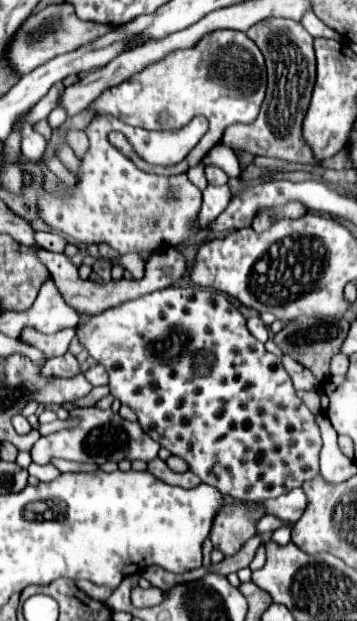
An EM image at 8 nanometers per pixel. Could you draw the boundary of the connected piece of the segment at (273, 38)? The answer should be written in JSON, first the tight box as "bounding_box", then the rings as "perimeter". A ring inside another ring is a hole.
{"bounding_box":[222,17,320,165],"perimeter":[[[276,17],[252,25],[248,29],[248,37],[258,45],[258,49],[264,53],[266,59],[266,71],[268,71],[266,99],[260,107],[258,119],[250,125],[242,123],[230,125],[222,135],[222,143],[252,155],[276,157],[282,161],[296,161],[306,165],[320,165],[318,161],[314,161],[310,147],[300,137],[302,117],[306,115],[306,109],[310,105],[310,95],[316,77],[316,57],[312,47],[314,37],[302,27],[302,23],[292,19],[276,19]]]}

